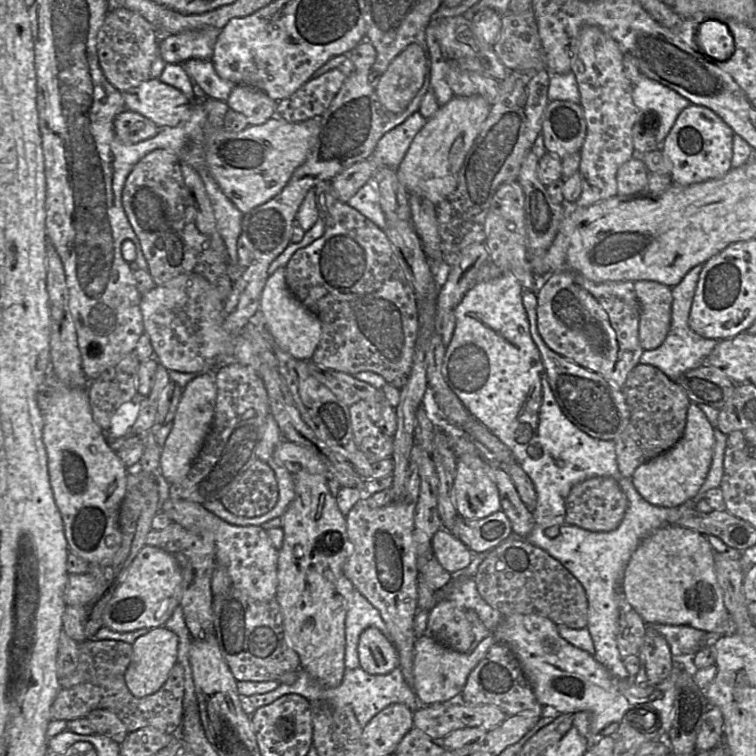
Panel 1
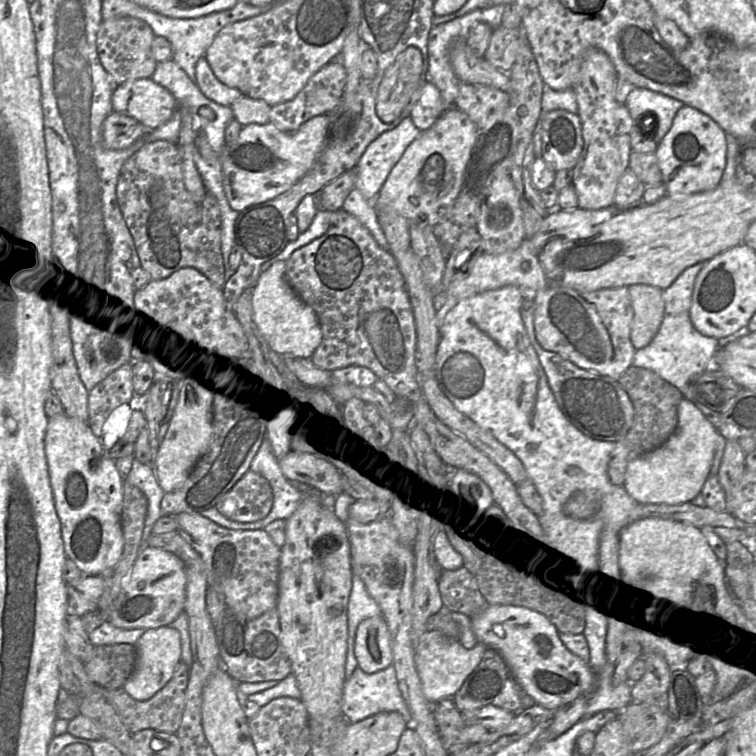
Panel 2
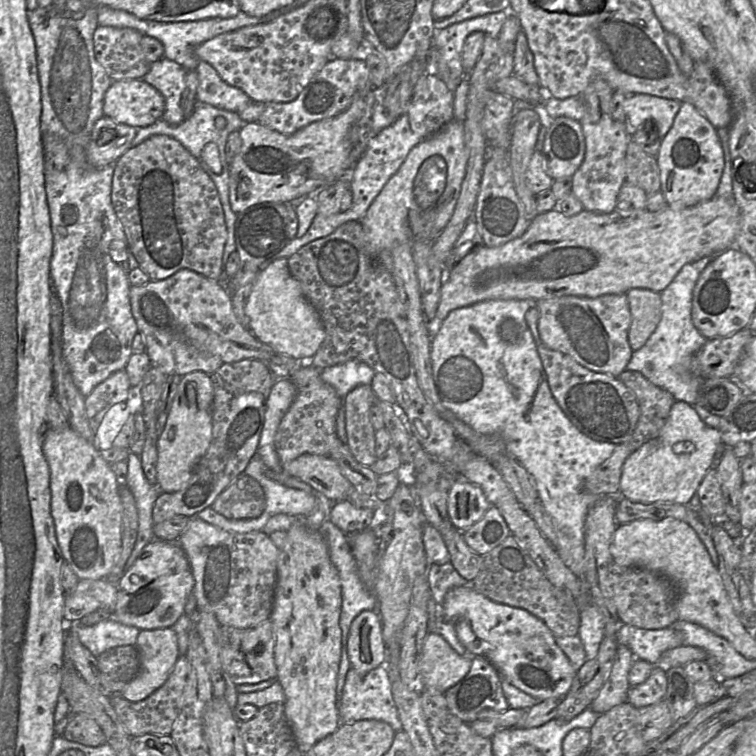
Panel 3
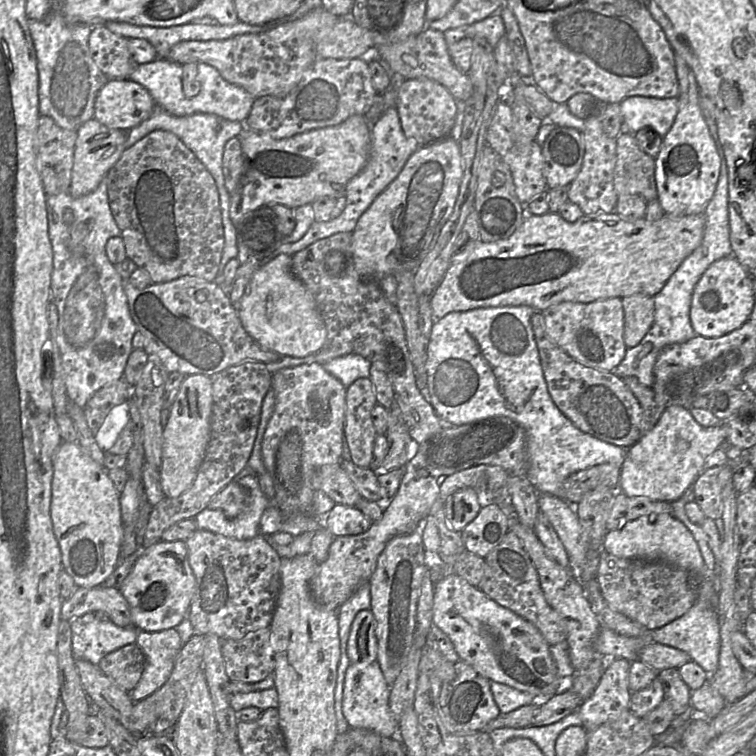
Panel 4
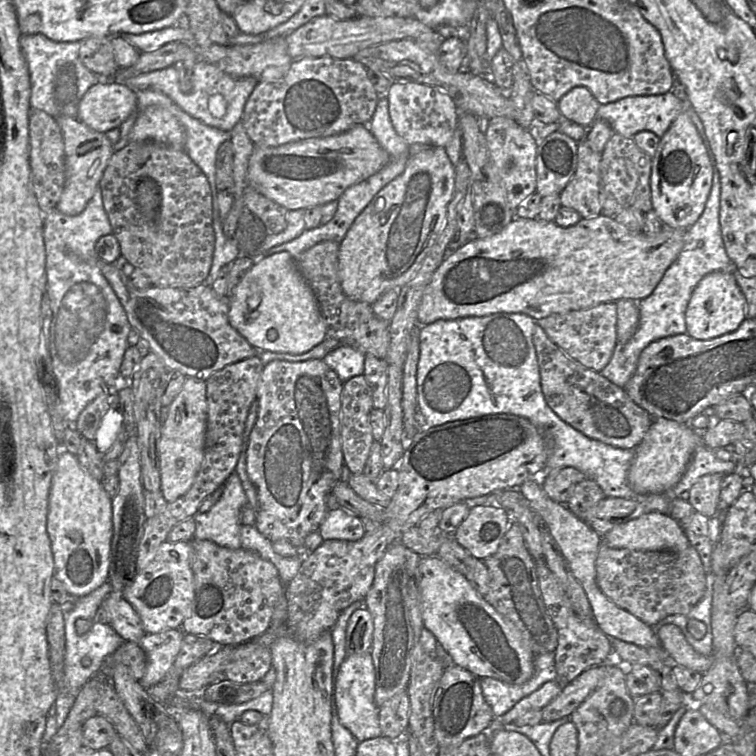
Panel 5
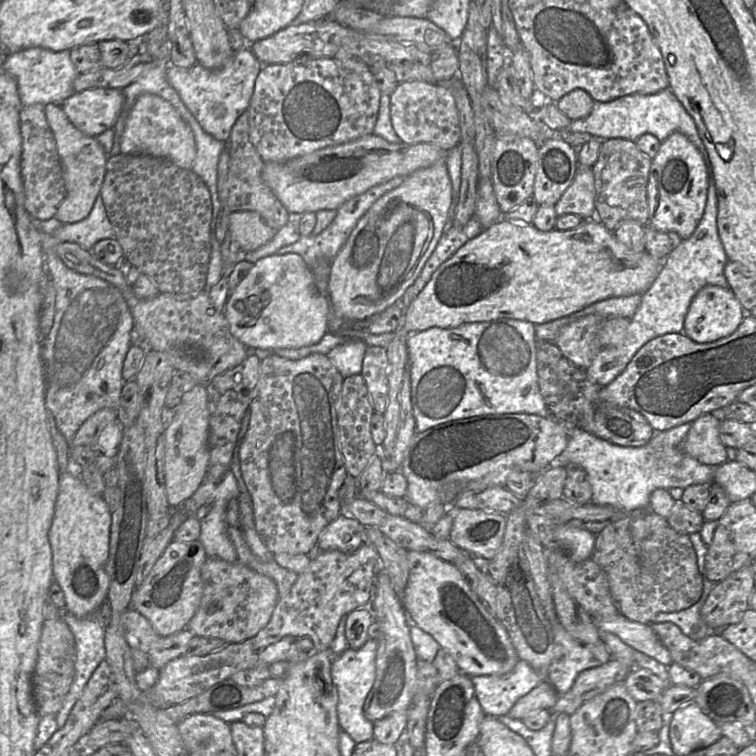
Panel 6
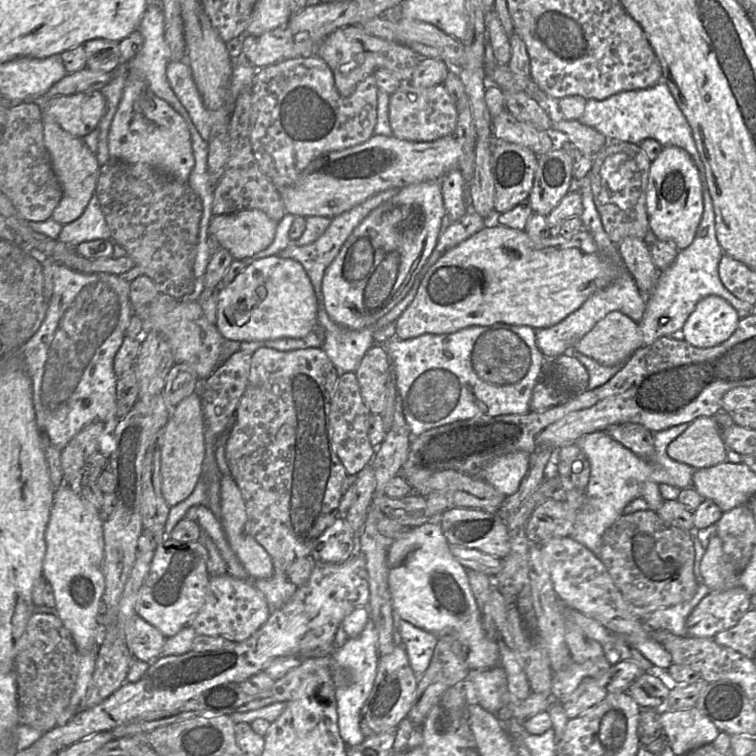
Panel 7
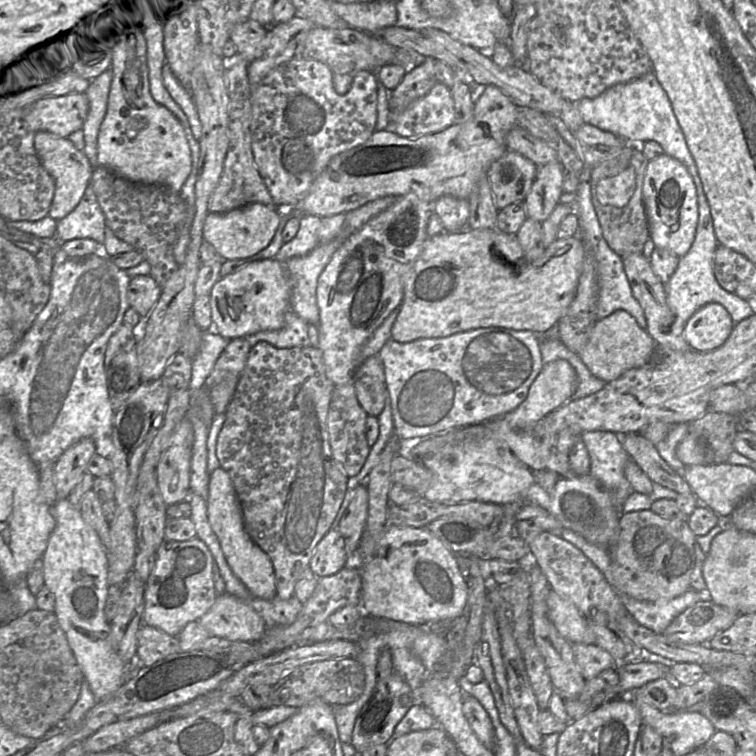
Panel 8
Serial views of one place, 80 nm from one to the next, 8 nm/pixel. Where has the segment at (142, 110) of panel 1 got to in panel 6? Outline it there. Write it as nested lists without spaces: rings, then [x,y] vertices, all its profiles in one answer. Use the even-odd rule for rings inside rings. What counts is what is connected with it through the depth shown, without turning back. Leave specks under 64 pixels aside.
[[[91,88],[74,93],[60,106],[78,130],[97,137],[115,125],[124,101],[122,89]]]

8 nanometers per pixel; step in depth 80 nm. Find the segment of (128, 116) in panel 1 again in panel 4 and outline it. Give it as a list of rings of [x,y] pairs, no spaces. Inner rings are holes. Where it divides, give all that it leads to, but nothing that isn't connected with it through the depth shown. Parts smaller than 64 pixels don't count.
[[[95,119],[85,122],[76,130],[73,167],[68,192],[80,197],[92,192],[126,149],[127,131],[111,129]]]

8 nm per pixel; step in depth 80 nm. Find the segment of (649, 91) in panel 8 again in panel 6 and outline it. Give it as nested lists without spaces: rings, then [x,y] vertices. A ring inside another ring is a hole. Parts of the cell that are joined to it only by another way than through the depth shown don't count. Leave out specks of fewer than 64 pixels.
[[[670,88],[655,94],[626,95],[610,102],[594,101],[593,109],[587,117],[573,120],[563,130],[589,133],[594,137],[603,139],[603,142],[611,138],[636,141],[641,135],[647,133],[654,135],[660,142],[663,142],[671,134],[680,133],[686,136],[701,152],[709,176],[712,175],[712,166],[704,144],[699,137],[696,124]]]

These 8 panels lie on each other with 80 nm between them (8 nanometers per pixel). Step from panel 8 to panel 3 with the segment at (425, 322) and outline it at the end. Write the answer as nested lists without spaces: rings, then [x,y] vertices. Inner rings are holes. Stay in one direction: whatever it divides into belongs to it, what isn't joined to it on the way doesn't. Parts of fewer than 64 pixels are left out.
[[[732,188],[732,196],[731,197],[719,197],[715,195],[713,198],[707,201],[703,201],[697,205],[690,206],[690,207],[670,207],[667,206],[663,210],[660,210],[658,212],[650,212],[647,209],[637,211],[637,212],[619,212],[617,210],[611,212],[611,213],[602,213],[602,212],[593,212],[593,211],[587,211],[583,209],[580,213],[573,215],[573,216],[566,216],[564,215],[559,209],[554,209],[545,213],[540,213],[537,215],[532,221],[530,221],[529,226],[525,233],[518,238],[515,238],[501,246],[497,247],[487,247],[484,244],[479,245],[475,247],[469,254],[467,254],[460,262],[458,262],[448,273],[447,279],[442,284],[440,289],[440,301],[436,310],[436,321],[441,322],[443,321],[447,315],[457,308],[466,307],[469,305],[472,305],[474,303],[485,301],[485,300],[510,300],[510,299],[517,299],[517,300],[534,300],[535,302],[540,299],[550,299],[555,297],[561,297],[561,296],[578,296],[578,297],[588,297],[588,298],[596,298],[602,295],[607,294],[626,294],[630,289],[633,288],[643,288],[643,289],[649,289],[654,292],[662,292],[674,279],[674,277],[677,275],[677,273],[680,271],[680,269],[687,263],[694,262],[696,260],[699,260],[702,257],[705,256],[716,256],[717,254],[727,250],[730,247],[734,246],[735,243],[735,237],[738,233],[738,230],[740,228],[740,211],[739,207],[736,204],[734,197],[733,197],[733,188]]]

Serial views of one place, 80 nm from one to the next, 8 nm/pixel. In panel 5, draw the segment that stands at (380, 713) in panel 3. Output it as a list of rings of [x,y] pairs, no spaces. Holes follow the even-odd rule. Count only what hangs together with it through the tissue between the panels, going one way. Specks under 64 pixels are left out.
[[[371,651],[359,655],[347,655],[342,662],[334,683],[334,700],[341,724],[358,742],[380,737],[380,708],[374,702],[375,668]]]

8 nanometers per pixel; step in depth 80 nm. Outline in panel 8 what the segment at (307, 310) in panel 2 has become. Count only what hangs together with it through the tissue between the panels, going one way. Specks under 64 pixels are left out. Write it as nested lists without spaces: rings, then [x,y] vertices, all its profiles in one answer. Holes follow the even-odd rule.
[[[262,259],[248,263],[239,271],[220,277],[210,292],[211,317],[214,331],[227,340],[246,337],[261,331],[279,330],[284,315],[290,309],[292,284],[288,270],[276,259]]]

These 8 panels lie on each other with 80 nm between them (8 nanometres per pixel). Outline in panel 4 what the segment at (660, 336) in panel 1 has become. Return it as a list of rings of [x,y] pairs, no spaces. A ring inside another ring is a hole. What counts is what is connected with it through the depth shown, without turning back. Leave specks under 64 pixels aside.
[[[635,294],[622,298],[624,311],[624,342],[627,348],[638,345],[654,321],[652,296]]]

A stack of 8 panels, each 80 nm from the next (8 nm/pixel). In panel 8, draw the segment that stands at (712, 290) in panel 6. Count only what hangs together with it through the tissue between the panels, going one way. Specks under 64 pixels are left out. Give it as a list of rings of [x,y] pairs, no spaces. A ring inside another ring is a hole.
[[[708,303],[687,320],[683,338],[691,349],[709,352],[725,343],[734,326],[730,314],[722,305]]]

